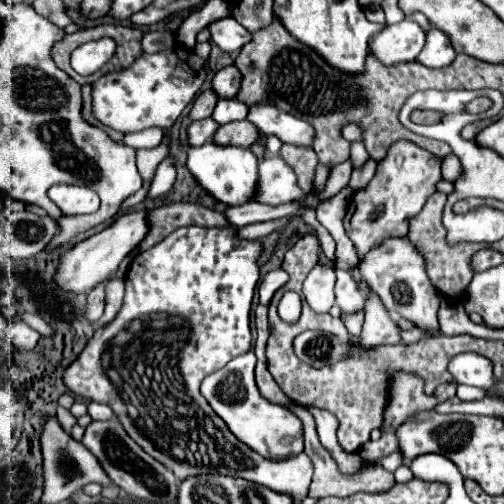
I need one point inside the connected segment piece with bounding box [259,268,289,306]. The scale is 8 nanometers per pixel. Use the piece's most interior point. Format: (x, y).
(272, 281)

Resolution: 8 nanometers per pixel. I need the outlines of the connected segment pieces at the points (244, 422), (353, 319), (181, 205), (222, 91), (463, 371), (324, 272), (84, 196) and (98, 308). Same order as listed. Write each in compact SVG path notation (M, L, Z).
M246 352L228 362L222 370L206 376L202 382L202 394L212 410L226 422L228 430L260 456L284 460L298 456L304 450L302 422L298 416L294 416L294 412L284 406L262 400L262 394L254 384L254 352Z
M358 310L358 312L352 312L352 314L342 314L340 318L342 318L346 330L352 336L358 336L358 332L362 330L362 322L364 322L364 310Z
M176 202L176 204L154 208L150 212L150 232L148 232L148 236L130 256L140 254L140 252L156 246L158 242L162 242L176 228L190 226L190 224L228 226L228 220L224 220L224 216L220 212L204 208L204 206L194 204L194 202Z
M226 66L222 70L218 70L212 78L212 90L216 92L218 98L234 98L238 92L238 84L240 84L242 76L238 76L238 68L234 66Z
M462 352L454 356L448 368L458 384L468 384L468 386L478 386L478 388L492 388L496 384L492 360L482 354Z
M325 265L314 268L303 283L305 300L315 312L329 312L335 303L335 269Z
M56 184L50 188L50 198L62 210L64 216L90 214L90 212L96 212L100 206L98 194L86 186Z
M106 282L98 284L90 294L88 294L88 312L86 318L94 324L94 320L98 320L98 316L102 316L104 312L104 286Z

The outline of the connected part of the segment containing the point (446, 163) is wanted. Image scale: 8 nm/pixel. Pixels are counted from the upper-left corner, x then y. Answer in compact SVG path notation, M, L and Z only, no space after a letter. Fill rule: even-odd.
M454 154L442 158L442 176L450 182L454 176L458 176L458 158Z

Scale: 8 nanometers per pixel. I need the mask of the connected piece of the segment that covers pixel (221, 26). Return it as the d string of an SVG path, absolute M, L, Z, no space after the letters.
M232 16L212 22L210 32L212 32L212 42L220 46L220 50L224 52L236 52L252 40L252 34L242 24L238 24Z

